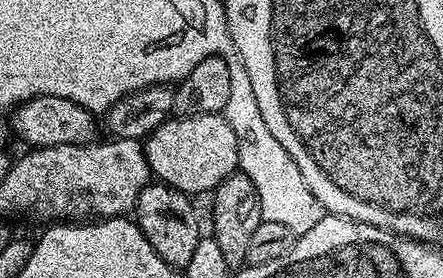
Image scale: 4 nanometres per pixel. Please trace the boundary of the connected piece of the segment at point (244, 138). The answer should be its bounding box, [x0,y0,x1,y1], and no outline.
[222,59,326,235]

